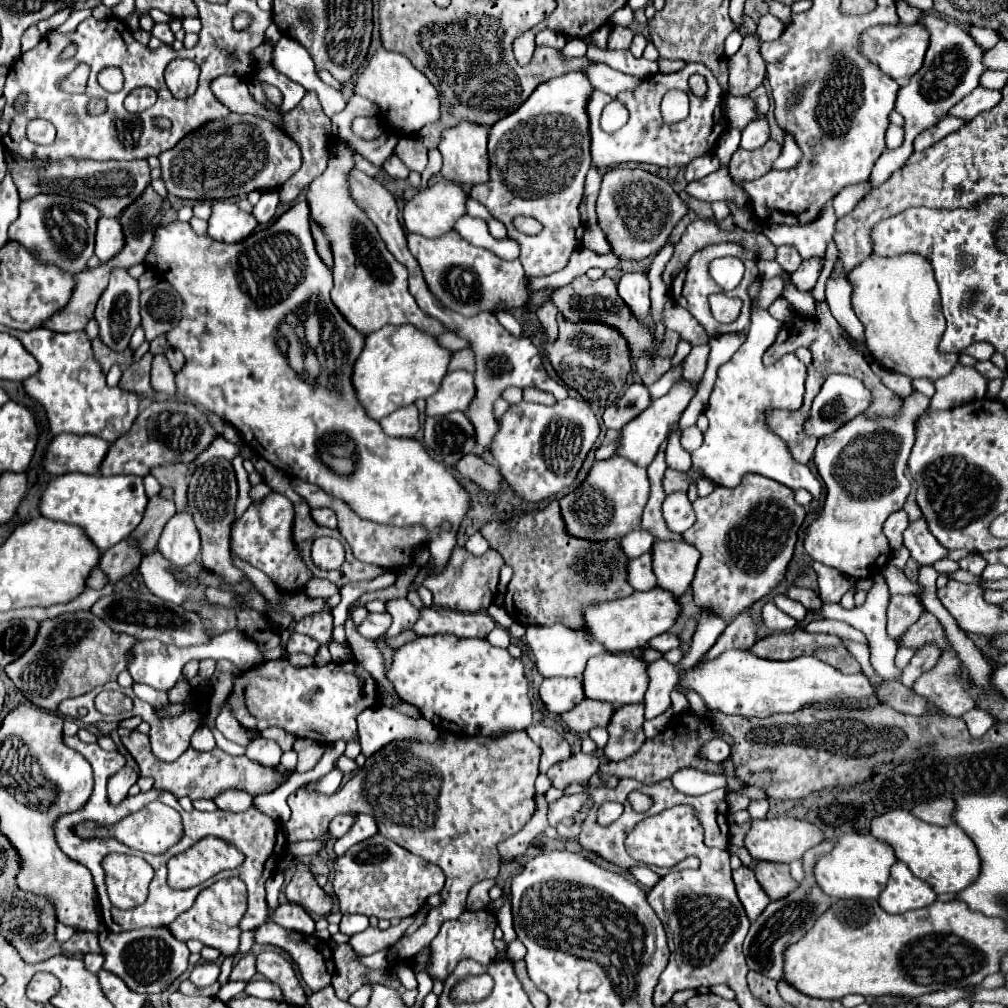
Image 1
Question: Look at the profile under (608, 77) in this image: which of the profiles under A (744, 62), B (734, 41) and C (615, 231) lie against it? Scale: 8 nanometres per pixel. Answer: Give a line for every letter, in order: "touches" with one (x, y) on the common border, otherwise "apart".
A: apart
B: apart
C: apart

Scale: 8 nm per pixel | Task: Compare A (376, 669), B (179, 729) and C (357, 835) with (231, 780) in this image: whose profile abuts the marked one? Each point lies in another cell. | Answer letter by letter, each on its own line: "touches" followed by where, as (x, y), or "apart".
A: apart
B: touches (163, 759)
C: apart

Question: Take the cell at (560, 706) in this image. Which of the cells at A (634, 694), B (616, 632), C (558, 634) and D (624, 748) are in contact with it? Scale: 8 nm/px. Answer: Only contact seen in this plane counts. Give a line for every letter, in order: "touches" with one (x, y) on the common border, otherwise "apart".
A: touches (582, 687)
B: apart
C: touches (563, 676)
D: apart

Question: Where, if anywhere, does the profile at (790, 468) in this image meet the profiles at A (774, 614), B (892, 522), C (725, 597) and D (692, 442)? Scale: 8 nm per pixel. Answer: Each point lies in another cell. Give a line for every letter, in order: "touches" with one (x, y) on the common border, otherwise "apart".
A: apart
B: apart
C: touches (760, 475)
D: touches (701, 444)

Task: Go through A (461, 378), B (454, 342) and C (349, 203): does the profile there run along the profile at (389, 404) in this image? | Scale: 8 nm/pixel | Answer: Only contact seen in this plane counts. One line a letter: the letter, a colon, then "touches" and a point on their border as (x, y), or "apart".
A: touches (438, 388)
B: touches (443, 345)
C: touches (401, 325)

